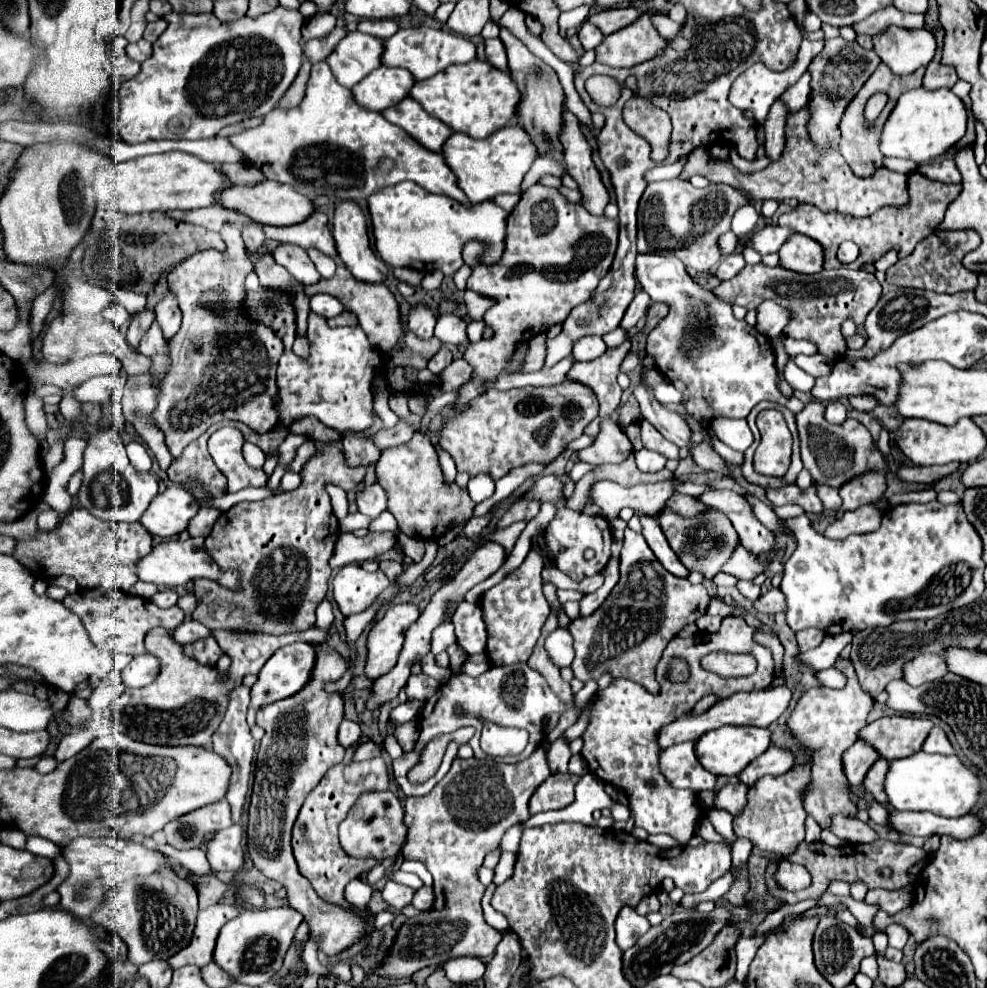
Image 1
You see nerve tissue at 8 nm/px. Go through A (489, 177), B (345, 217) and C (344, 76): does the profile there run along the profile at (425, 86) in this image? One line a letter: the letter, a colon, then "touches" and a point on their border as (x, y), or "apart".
A: touches (482, 138)
B: apart
C: apart

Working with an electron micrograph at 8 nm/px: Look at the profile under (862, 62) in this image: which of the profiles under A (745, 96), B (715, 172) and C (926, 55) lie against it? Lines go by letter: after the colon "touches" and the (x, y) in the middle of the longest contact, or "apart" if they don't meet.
A: touches (815, 56)
B: touches (810, 137)
C: touches (877, 55)

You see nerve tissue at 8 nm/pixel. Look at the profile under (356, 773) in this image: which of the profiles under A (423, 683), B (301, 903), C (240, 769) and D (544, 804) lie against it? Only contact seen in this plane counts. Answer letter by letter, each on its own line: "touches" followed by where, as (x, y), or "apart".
A: apart
B: touches (293, 852)
C: apart
D: apart

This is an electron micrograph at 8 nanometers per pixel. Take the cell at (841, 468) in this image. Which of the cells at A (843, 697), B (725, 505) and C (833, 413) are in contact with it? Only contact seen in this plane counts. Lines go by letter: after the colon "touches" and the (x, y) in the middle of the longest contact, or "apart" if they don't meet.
A: apart
B: apart
C: touches (827, 420)

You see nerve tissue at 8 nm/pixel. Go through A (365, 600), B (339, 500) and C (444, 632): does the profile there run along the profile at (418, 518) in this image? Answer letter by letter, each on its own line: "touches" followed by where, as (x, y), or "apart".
A: apart
B: apart
C: apart

